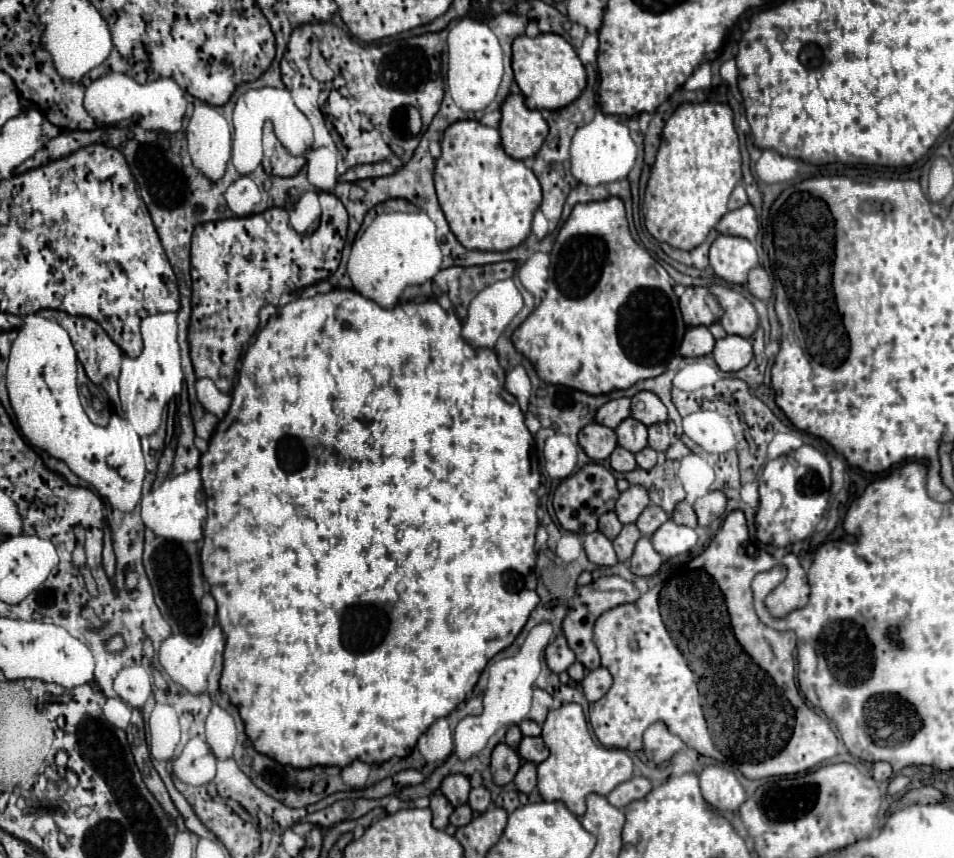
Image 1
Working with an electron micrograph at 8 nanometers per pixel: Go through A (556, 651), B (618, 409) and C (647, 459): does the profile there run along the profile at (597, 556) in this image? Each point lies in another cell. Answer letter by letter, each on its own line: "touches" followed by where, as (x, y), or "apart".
A: apart
B: apart
C: apart

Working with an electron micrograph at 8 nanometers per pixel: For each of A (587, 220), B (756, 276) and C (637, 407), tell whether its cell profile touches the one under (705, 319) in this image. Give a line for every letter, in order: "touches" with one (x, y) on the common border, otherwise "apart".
A: touches (681, 313)
B: apart
C: apart

